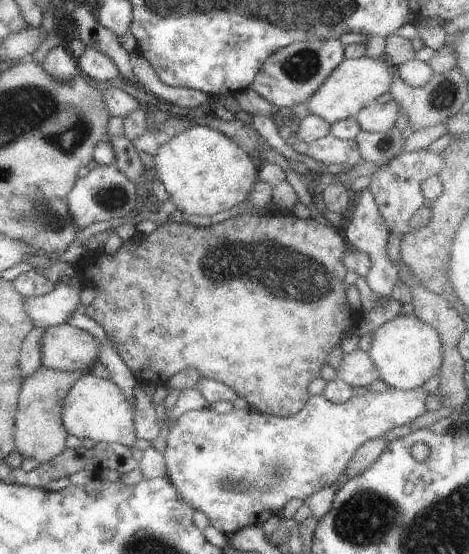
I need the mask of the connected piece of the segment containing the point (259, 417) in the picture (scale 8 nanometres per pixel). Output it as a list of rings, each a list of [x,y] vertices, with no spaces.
[[[417,387],[408,391],[399,389],[388,389],[383,392],[367,391],[363,396],[353,395],[349,397],[344,403],[332,403],[328,401],[322,394],[313,395],[305,403],[297,414],[288,417],[275,417],[271,415],[264,415],[257,411],[255,408],[243,406],[243,408],[234,408],[227,413],[218,413],[211,407],[202,409],[188,410],[181,414],[181,416],[173,417],[172,421],[167,424],[165,432],[167,433],[167,440],[165,440],[165,448],[163,448],[163,456],[166,464],[166,476],[173,483],[173,486],[180,494],[181,500],[184,500],[188,505],[195,510],[201,510],[209,519],[209,524],[218,529],[225,535],[231,536],[236,533],[240,528],[245,528],[249,525],[262,525],[269,517],[277,515],[277,513],[293,499],[301,499],[304,501],[308,496],[314,492],[321,490],[323,487],[332,485],[337,482],[338,478],[344,473],[349,460],[353,453],[362,444],[368,440],[381,437],[392,428],[400,425],[407,425],[413,422],[418,416],[422,416],[427,412],[425,400],[431,395],[423,390],[422,387]]]

